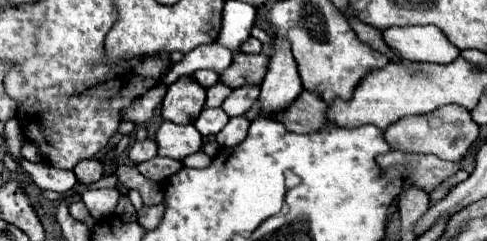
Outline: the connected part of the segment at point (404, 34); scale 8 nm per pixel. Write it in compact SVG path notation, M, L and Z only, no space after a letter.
M434 25L388 27L382 35L388 47L398 51L400 57L408 61L452 63L460 55L460 49L454 47Z

